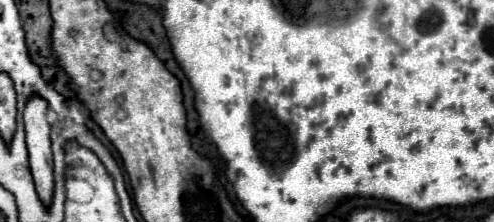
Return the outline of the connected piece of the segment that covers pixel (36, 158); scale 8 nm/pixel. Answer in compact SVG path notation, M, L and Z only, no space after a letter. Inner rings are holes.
M31 95L27 99L23 119L27 133L27 149L31 173L35 179L37 193L45 205L51 203L53 197L53 155L51 155L51 125L47 123L47 101L39 95Z

